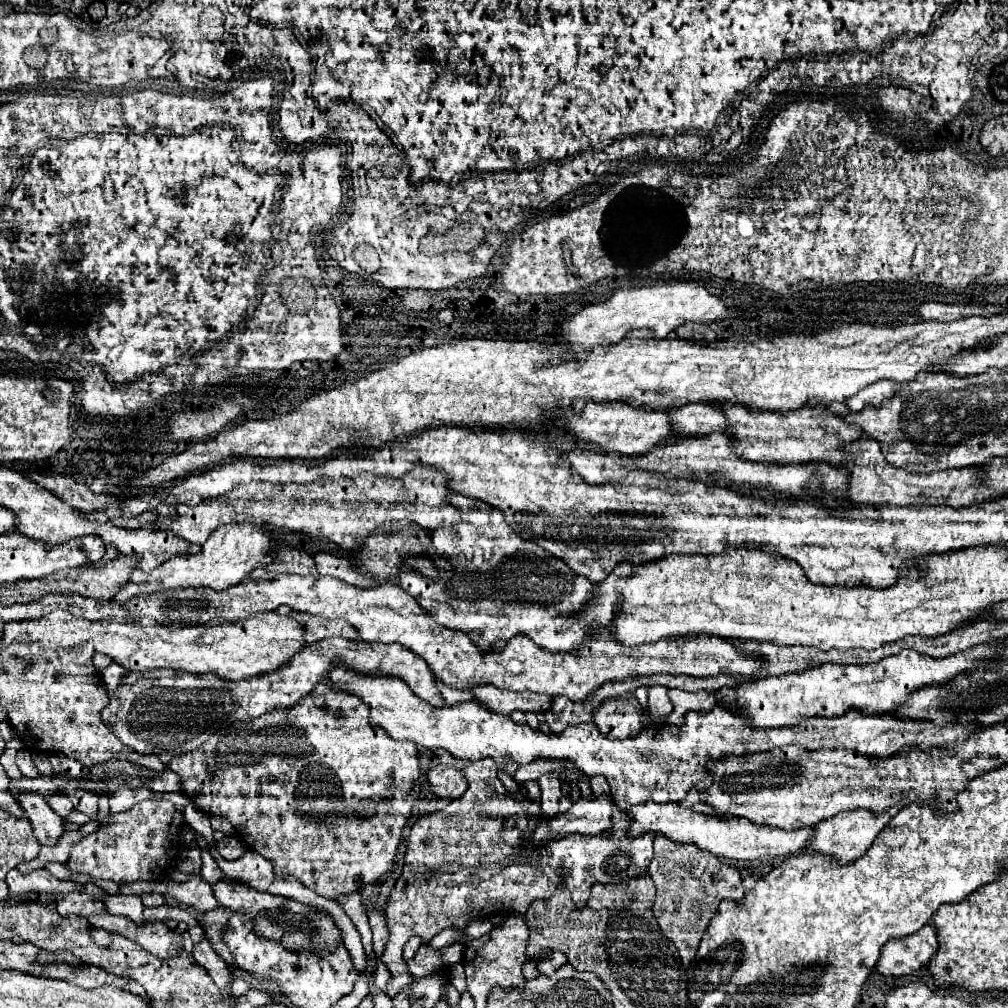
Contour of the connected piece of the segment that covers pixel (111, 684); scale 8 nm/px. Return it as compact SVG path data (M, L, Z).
M109 664L105 670L101 670L101 678L103 678L103 684L105 684L105 688L107 688L109 692L117 688L121 674L123 674L123 668L121 668L119 664Z

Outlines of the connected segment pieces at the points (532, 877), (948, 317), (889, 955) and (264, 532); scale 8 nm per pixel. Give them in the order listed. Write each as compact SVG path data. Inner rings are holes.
M453 760L453 764L467 778L467 792L449 802L447 810L417 818L407 840L403 872L387 900L385 920L389 940L381 960L393 974L385 990L391 998L413 982L413 976L407 972L407 962L401 958L401 948L415 934L419 934L423 942L429 942L441 930L465 928L473 920L525 914L533 900L551 898L559 888L567 888L577 908L583 908L587 904L587 890L591 890L595 882L621 884L637 876L631 872L635 836L627 834L627 830L611 830L611 834L605 832L597 836L573 834L553 840L553 844L541 852L537 864L517 864L509 860L513 844L529 840L537 822L547 815L539 804L507 794L497 778L497 764L493 764L493 760L481 760L477 764Z
M925 302L917 310L919 320L939 320L939 322L953 322L957 318L973 316L973 306L955 306L955 304L941 304L941 302Z
M925 924L921 930L905 938L889 940L877 962L877 972L883 976L913 974L921 966L929 964L937 948L937 930L933 924Z
M227 524L219 526L211 532L207 544L199 554L181 554L173 556L171 560L157 566L151 574L141 570L133 570L129 582L115 594L115 602L127 602L137 594L155 594L165 590L179 590L179 588L213 588L217 592L239 584L253 568L265 566L271 562L271 530L253 526L253 524Z

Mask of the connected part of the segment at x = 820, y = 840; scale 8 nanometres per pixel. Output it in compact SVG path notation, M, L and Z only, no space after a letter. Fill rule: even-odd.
M903 802L891 806L889 810L885 810L881 814L871 812L867 808L855 808L855 810L839 812L837 816L833 816L833 820L825 820L825 822L815 826L815 836L809 842L807 852L823 852L823 854L835 856L839 862L851 862L851 860L859 858L871 846L871 842L877 838L877 832L881 832L883 824L887 824L901 808L903 808Z

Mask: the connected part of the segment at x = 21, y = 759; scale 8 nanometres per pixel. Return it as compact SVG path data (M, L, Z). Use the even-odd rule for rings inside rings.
M19 750L16 755L16 764L23 776L36 778L39 775L39 771L34 766L31 756L32 752L29 752L29 750Z

